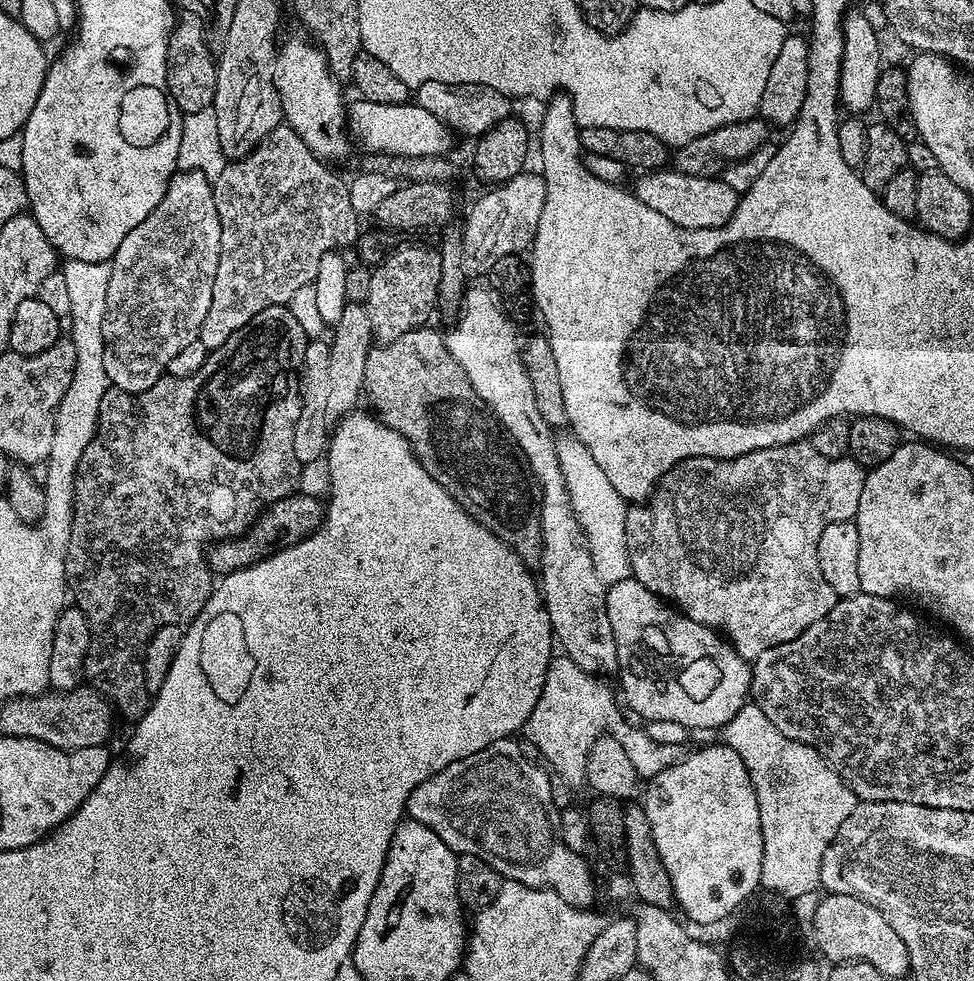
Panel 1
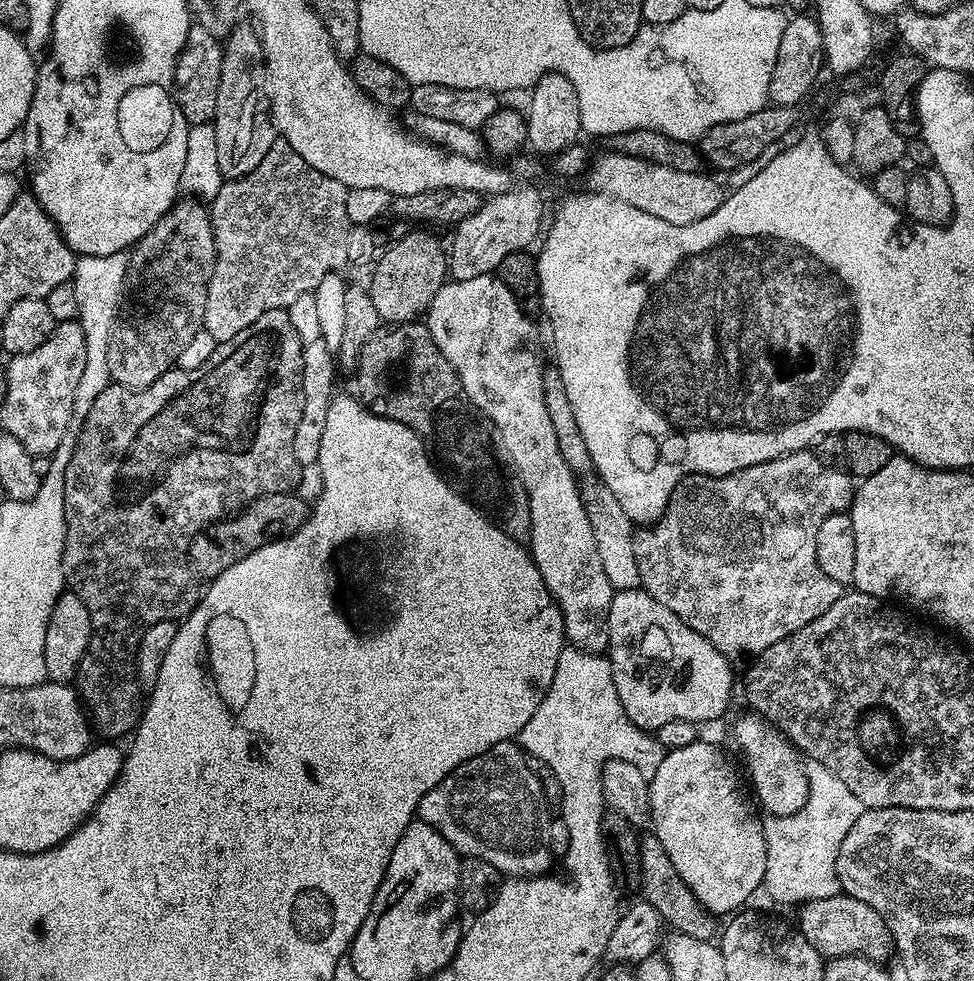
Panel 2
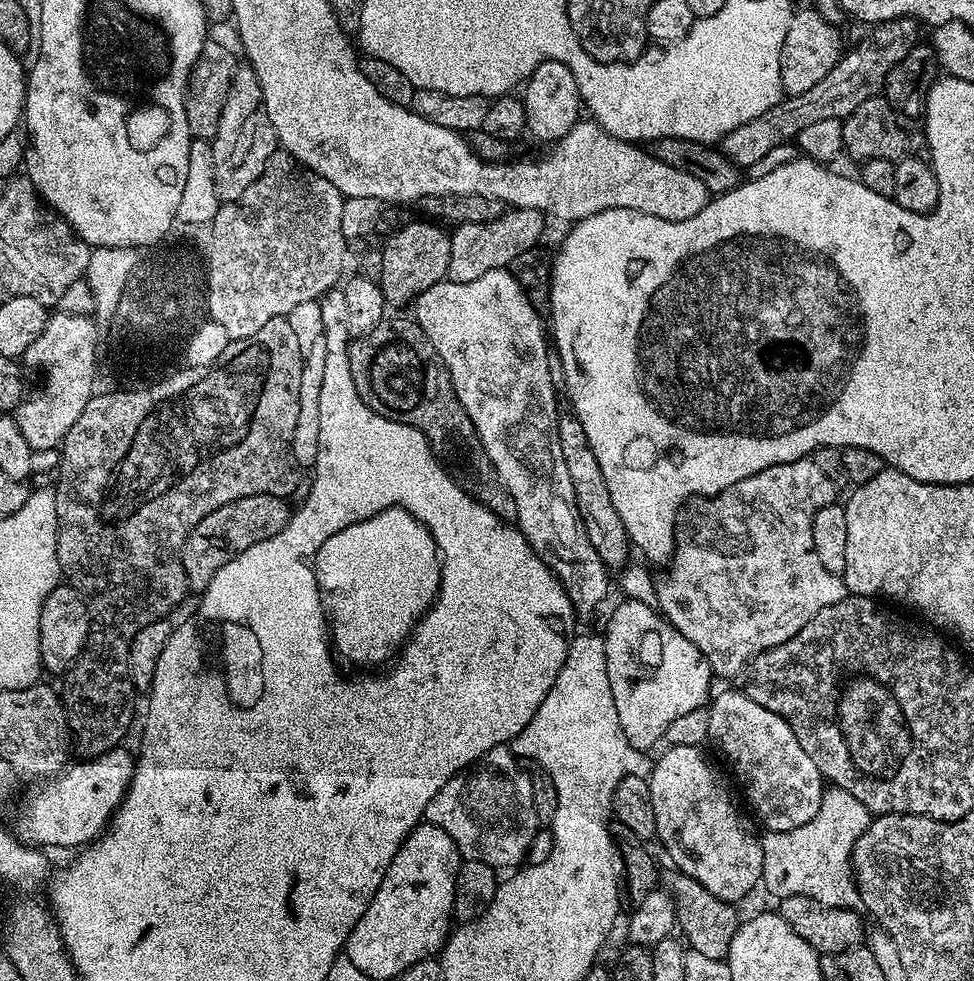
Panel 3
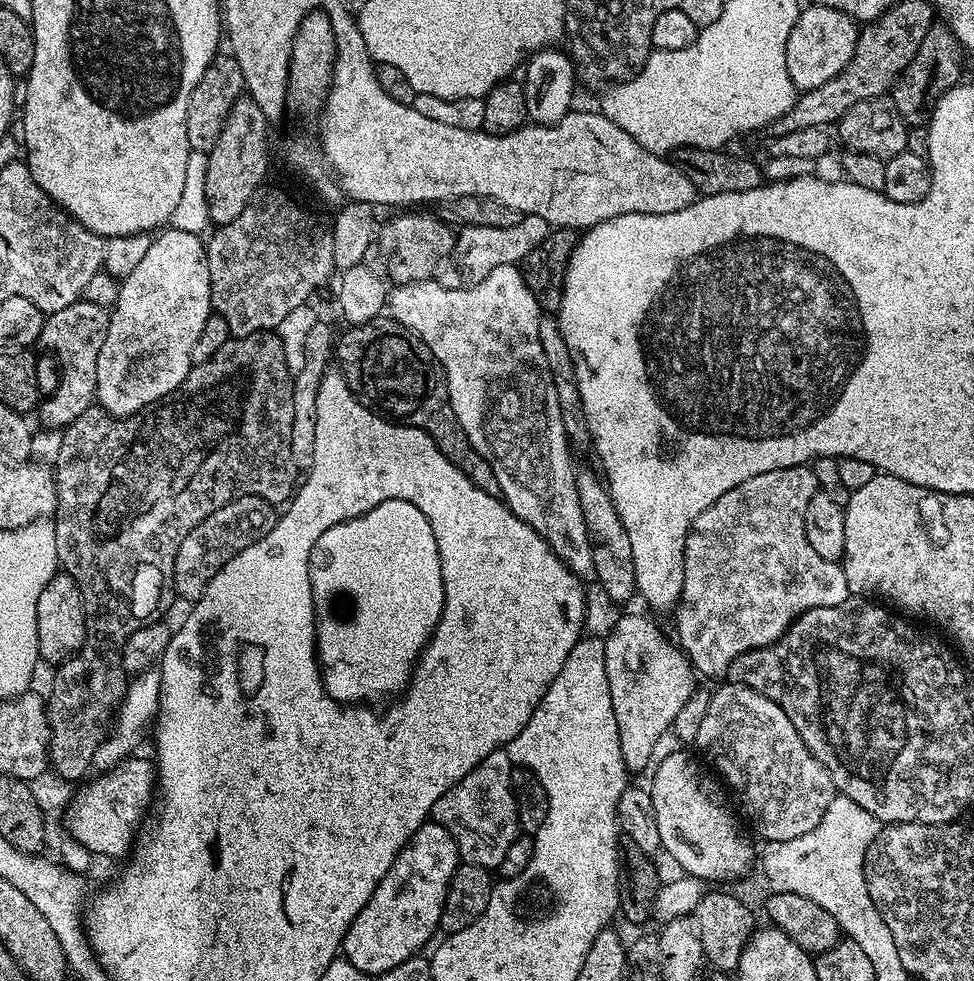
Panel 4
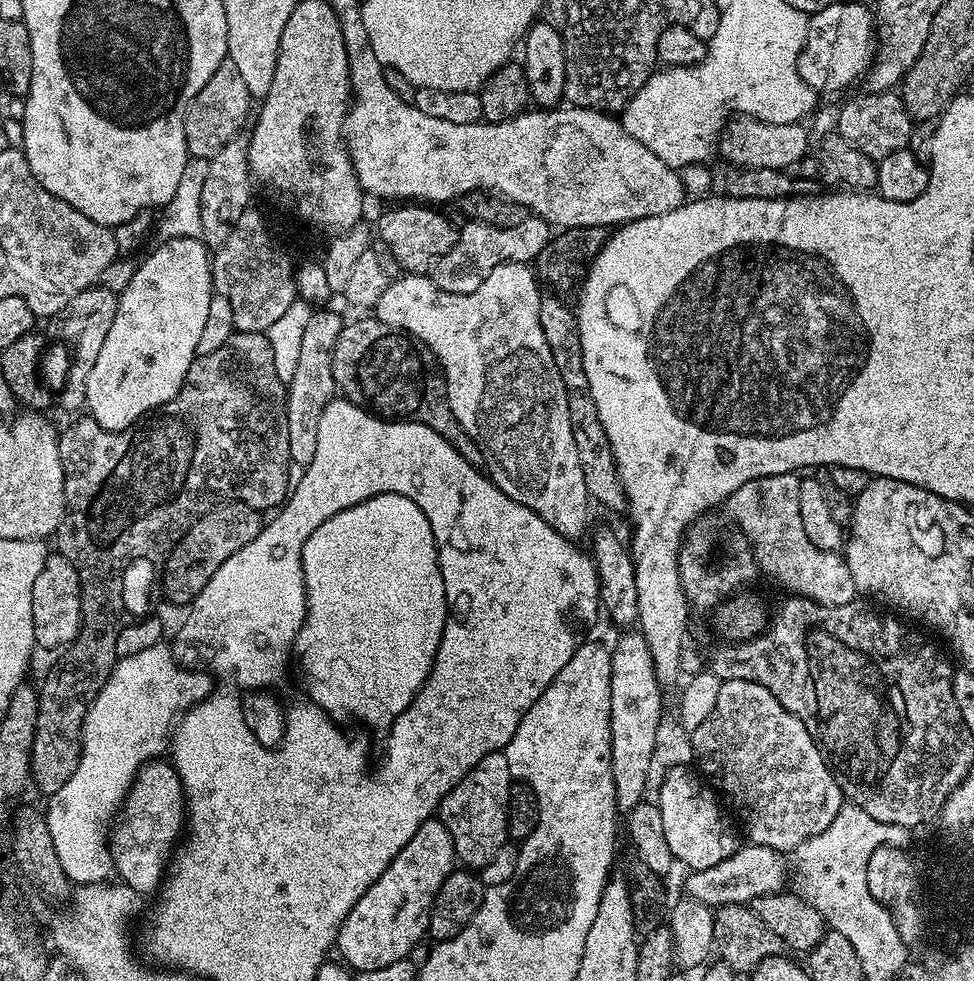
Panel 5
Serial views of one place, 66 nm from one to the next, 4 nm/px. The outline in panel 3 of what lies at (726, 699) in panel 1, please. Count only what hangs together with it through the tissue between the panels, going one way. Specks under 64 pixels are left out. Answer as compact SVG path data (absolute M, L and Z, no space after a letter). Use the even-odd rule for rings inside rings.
M627 598L621 601L608 620L608 629L603 629L602 632L606 646L606 670L610 674L610 694L614 694L614 706L618 710L626 738L635 748L649 750L665 739L667 727L676 718L709 703L714 673L698 646L683 636L653 605ZM620 632L636 632L636 648L628 648L628 664L620 664Z

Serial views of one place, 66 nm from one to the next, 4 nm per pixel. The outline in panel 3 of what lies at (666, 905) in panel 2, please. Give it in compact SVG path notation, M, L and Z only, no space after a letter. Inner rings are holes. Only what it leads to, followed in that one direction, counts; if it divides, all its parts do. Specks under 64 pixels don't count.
M669 868L663 871L663 889L676 901L676 923L679 931L684 931L683 939L693 952L706 954L706 958L724 960L730 950L730 942L736 933L738 917L731 903L720 900L706 886L702 886L694 878L685 875L679 869ZM688 939L688 940L687 940Z

